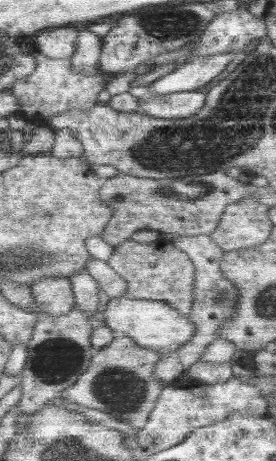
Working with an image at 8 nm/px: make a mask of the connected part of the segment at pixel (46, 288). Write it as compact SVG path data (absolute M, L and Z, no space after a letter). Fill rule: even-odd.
M67 277L35 279L29 288L40 314L61 317L75 305L72 284Z

